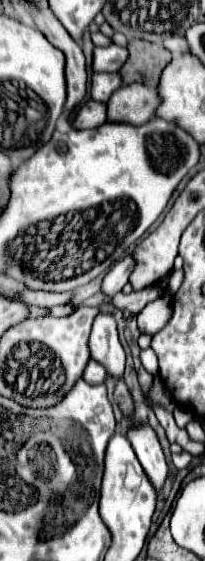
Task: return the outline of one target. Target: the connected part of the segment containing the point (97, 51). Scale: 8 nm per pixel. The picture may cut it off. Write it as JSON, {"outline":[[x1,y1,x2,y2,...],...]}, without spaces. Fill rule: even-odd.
{"outline":[[118,44,94,48,94,72,118,72,128,60,128,50]]}

